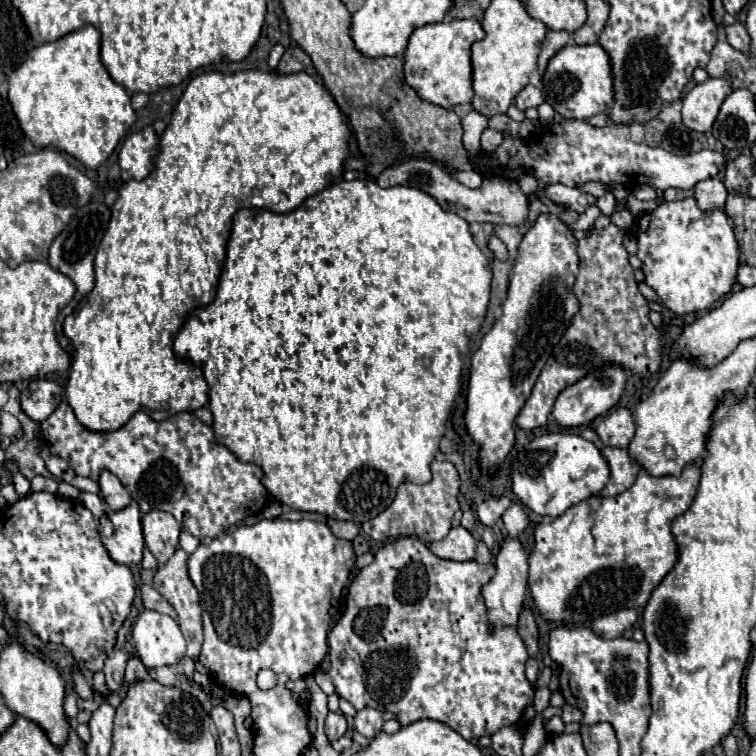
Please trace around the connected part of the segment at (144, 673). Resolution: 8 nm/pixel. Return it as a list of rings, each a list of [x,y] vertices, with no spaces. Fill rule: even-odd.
[[[132,655],[128,659],[128,665],[126,665],[126,683],[134,683],[134,681],[140,681],[140,679],[148,679],[148,669],[144,667],[142,659],[138,655]]]

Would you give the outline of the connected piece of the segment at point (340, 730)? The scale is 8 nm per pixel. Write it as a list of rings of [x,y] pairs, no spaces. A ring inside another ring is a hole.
[[[328,713],[326,723],[324,723],[324,731],[326,731],[326,737],[328,737],[330,743],[336,741],[338,737],[342,737],[346,733],[346,719],[344,719],[344,715]]]

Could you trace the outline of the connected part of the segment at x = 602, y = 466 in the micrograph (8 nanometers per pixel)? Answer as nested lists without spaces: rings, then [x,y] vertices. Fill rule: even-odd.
[[[548,433],[536,437],[524,451],[520,451],[512,465],[514,495],[538,515],[558,517],[568,507],[596,495],[610,477],[610,467],[600,449],[580,435]]]

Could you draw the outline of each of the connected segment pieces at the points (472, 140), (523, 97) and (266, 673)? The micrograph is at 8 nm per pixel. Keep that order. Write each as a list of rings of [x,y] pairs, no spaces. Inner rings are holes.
[[[470,111],[462,117],[462,127],[464,127],[464,149],[468,153],[478,153],[480,151],[480,135],[488,127],[488,121],[482,113]]]
[[[526,85],[518,95],[516,95],[516,105],[526,111],[528,107],[538,107],[544,103],[544,97],[542,97],[542,91],[534,85]]]
[[[261,670],[257,675],[257,685],[260,689],[267,690],[275,686],[276,674],[270,670]]]

